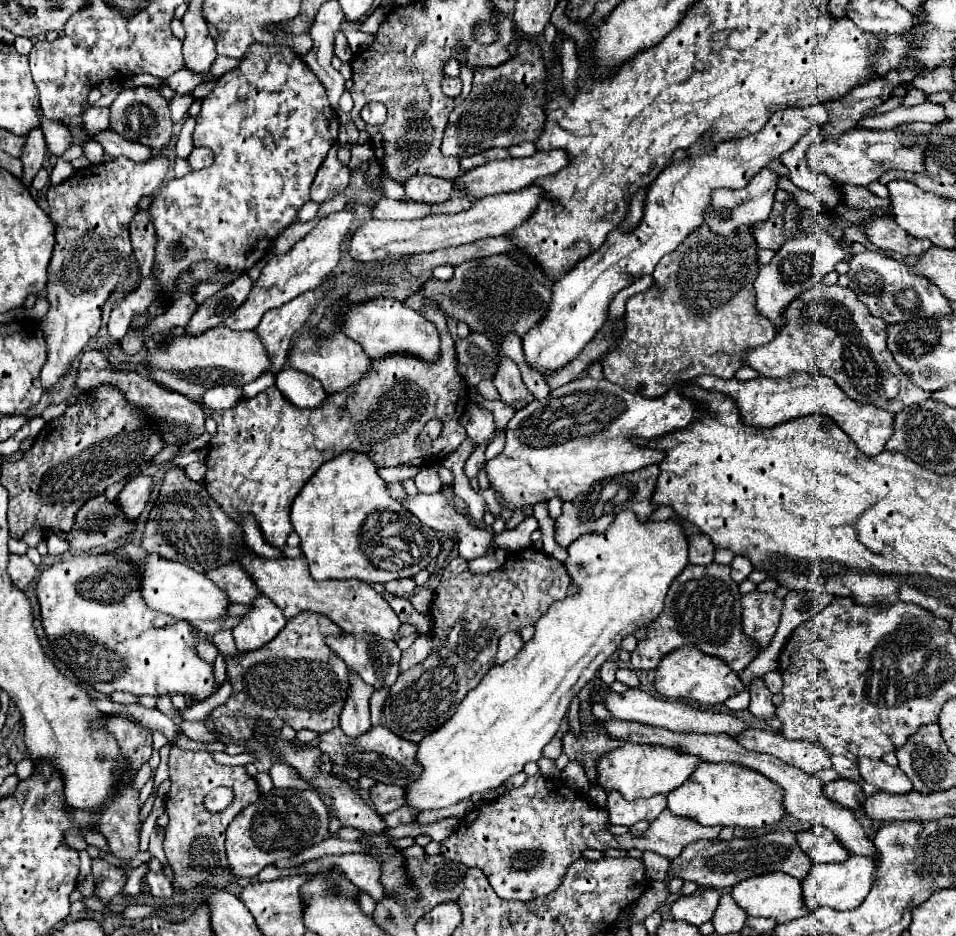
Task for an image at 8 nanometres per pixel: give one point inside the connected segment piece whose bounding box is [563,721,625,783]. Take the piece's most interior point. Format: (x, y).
(593, 742)

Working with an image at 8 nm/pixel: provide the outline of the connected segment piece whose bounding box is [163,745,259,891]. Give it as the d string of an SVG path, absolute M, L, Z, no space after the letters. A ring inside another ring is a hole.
M171 745L169 751L169 781L171 789L167 793L165 811L169 815L169 825L165 827L163 849L175 873L175 887L185 891L201 887L205 883L225 883L229 877L227 857L225 857L225 831L227 825L239 815L247 805L259 799L257 783L245 773L243 767L227 767L213 761L209 751L185 751ZM211 783L225 783L233 789L233 801L219 813L205 809L205 793L211 791Z

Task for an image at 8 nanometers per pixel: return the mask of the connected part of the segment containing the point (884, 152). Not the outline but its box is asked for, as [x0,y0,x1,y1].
[807,123,933,185]

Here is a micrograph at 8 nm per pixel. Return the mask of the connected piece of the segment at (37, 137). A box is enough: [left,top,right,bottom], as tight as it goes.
[21,131,45,187]

